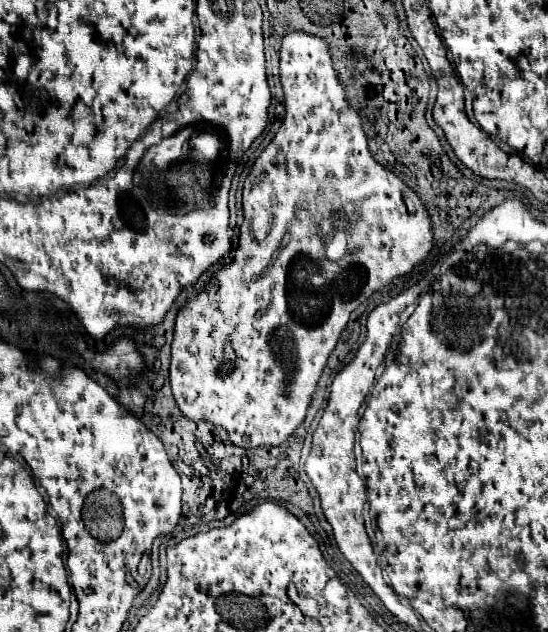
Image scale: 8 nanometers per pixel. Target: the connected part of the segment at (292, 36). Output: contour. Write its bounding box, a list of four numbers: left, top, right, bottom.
[169,30,435,448]

